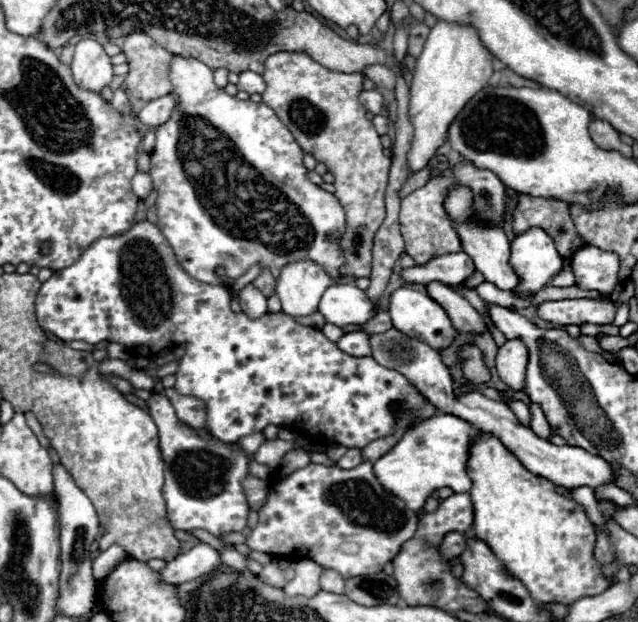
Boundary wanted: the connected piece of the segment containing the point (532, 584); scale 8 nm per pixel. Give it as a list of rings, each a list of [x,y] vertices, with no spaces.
[[[482,433],[468,459],[468,475],[472,479],[472,503],[474,503],[474,535],[482,539],[492,553],[504,563],[506,571],[524,583],[536,603],[572,603],[586,595],[598,595],[608,589],[600,565],[596,563],[594,551],[594,525],[586,517],[582,505],[556,493],[556,485],[548,479],[532,475],[494,435]]]

